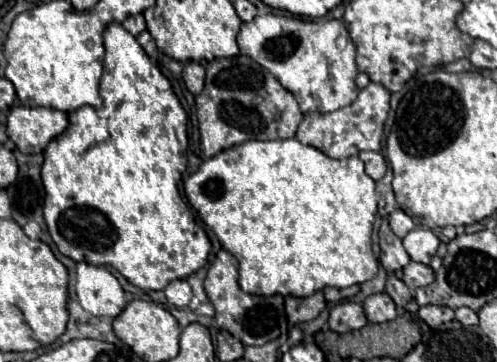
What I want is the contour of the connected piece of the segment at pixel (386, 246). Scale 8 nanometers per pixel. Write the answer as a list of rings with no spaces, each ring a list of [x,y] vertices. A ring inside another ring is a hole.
[[[387,220],[381,222],[379,228],[379,244],[381,244],[381,264],[387,272],[395,272],[401,270],[403,266],[407,266],[411,262],[409,254],[403,248],[403,242],[391,232]]]

